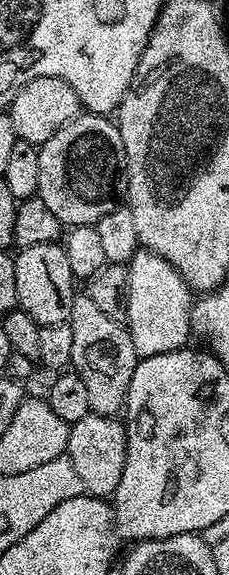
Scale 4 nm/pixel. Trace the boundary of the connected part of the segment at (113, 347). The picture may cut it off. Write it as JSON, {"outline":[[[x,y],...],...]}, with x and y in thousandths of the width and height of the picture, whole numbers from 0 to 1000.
{"outline":[[[371,511],[328,513],[297,562],[314,574],[306,633],[319,645],[349,650],[349,659],[367,663],[367,673],[384,678],[397,718],[511,725],[537,715],[559,671],[611,624],[576,602],[563,574],[533,557],[498,557],[472,546],[454,546],[454,539],[432,539],[419,525],[402,525],[402,518]]]}

